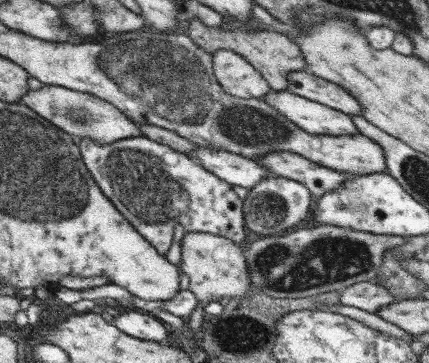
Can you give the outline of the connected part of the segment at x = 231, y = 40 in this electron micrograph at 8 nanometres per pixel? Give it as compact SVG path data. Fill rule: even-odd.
M197 18L188 20L187 28L183 34L187 35L197 47L209 53L219 49L231 50L237 55L242 56L251 66L259 72L268 84L271 91L283 91L287 88L287 74L297 70L305 71L303 55L299 51L299 45L293 42L288 35L283 35L274 31L265 30L223 30L219 26L206 26Z

